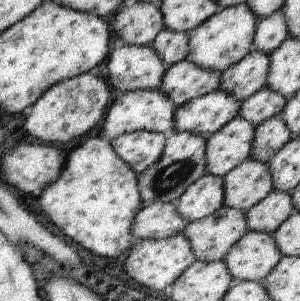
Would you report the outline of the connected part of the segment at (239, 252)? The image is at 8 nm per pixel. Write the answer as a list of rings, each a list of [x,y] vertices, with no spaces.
[[[249,230],[226,253],[223,261],[234,281],[261,282],[282,256],[272,233]]]

